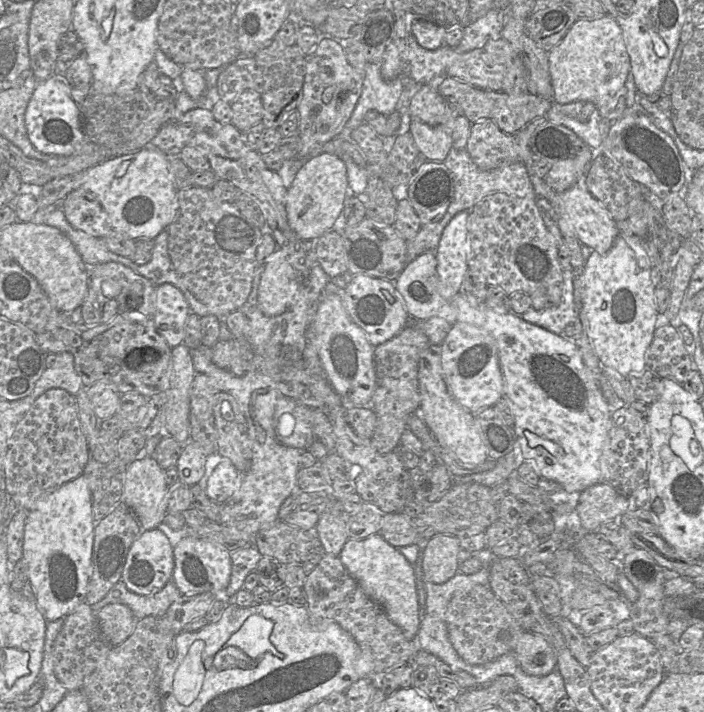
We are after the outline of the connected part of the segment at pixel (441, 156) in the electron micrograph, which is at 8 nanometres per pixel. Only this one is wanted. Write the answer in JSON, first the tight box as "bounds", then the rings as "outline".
{"bounds":[409,107,462,162],"outline":[[[453,107],[451,119],[437,126],[430,126],[421,120],[411,120],[409,132],[427,160],[444,162],[453,148],[454,122],[458,114],[462,113]]]}

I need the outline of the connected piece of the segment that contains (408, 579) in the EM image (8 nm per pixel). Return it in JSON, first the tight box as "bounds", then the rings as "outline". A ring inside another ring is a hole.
{"bounds":[338,533,421,639],"outline":[[[378,533],[363,539],[349,538],[338,557],[363,592],[382,607],[388,618],[407,638],[416,639],[421,619],[415,574],[412,565],[399,550]]]}

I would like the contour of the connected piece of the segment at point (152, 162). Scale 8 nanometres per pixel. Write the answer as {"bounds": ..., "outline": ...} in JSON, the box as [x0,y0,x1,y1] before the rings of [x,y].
{"bounds":[32,146,178,240],"outline":[[[147,146],[133,154],[109,157],[82,172],[50,180],[42,186],[32,222],[43,223],[49,212],[61,208],[62,200],[70,192],[85,189],[97,197],[113,230],[132,240],[140,237],[154,240],[174,221],[177,210],[178,189],[169,170],[169,161],[161,151]]]}

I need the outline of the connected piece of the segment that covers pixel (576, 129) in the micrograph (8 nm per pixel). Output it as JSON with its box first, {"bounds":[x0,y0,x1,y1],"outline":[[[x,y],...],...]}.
{"bounds":[546,103,606,149],"outline":[[[554,103],[546,114],[546,119],[556,125],[563,125],[574,132],[591,149],[599,149],[606,136],[606,122],[600,116],[599,111],[592,113],[589,120],[581,122],[577,118],[568,117],[557,110]]]}

